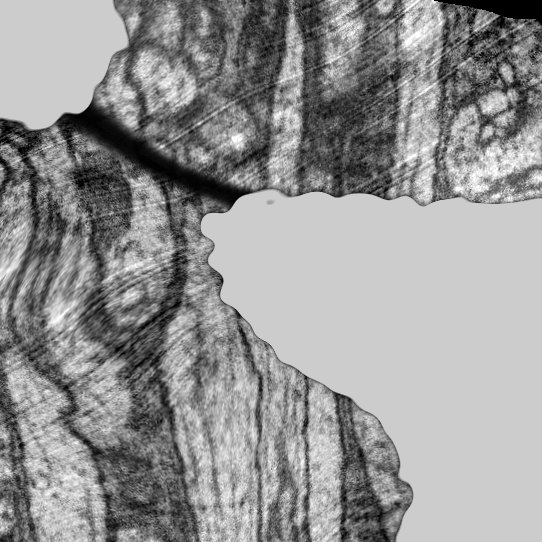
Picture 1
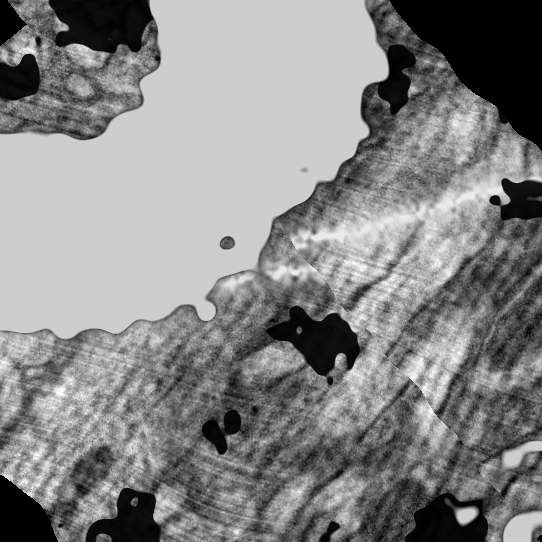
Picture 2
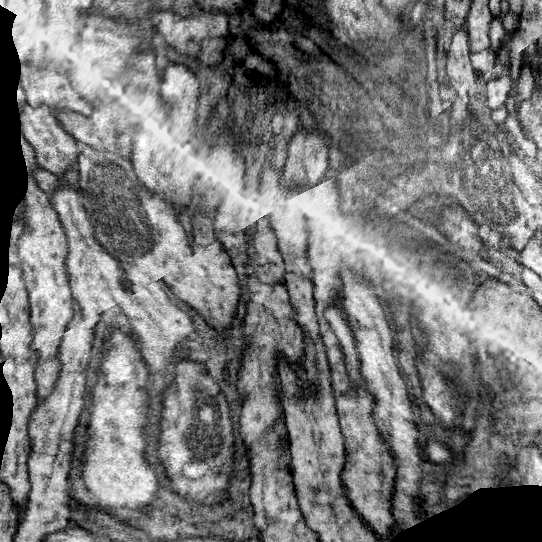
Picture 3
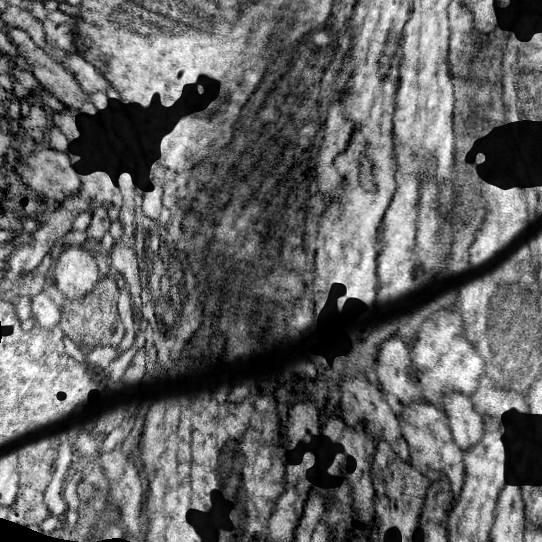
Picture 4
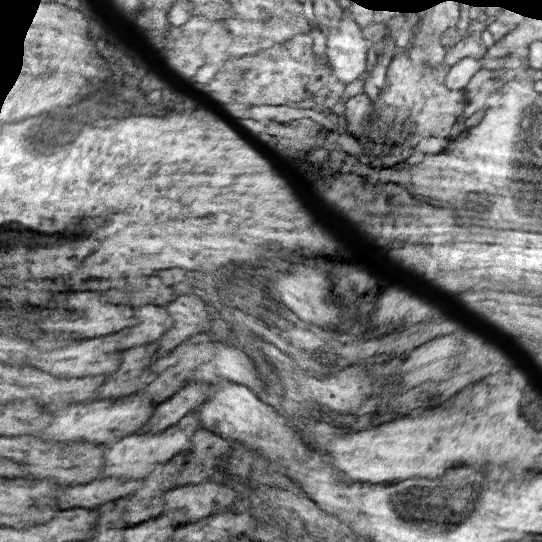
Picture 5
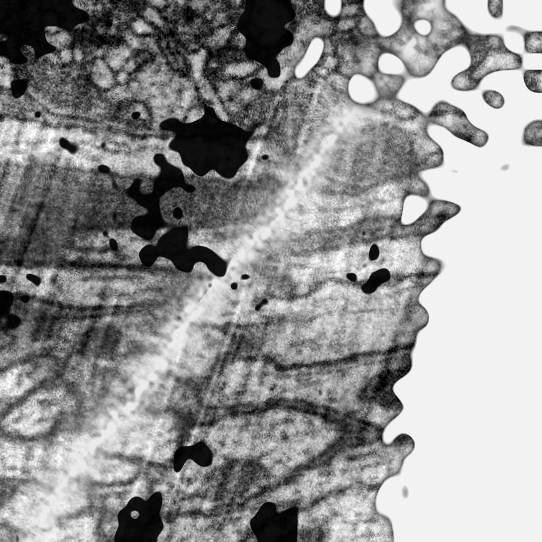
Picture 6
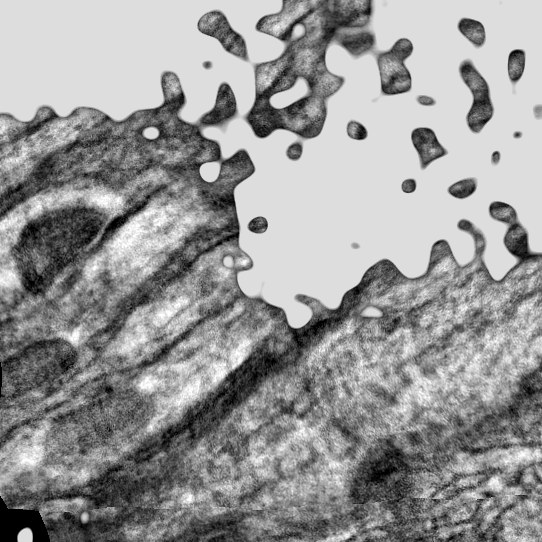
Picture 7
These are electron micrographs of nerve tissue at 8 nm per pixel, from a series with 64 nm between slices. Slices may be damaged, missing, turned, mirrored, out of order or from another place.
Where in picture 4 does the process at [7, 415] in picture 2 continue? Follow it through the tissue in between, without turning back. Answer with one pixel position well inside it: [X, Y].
[124, 487]

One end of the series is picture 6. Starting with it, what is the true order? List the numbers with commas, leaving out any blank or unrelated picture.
6, 1, 3, 4, 2, 7, 5

